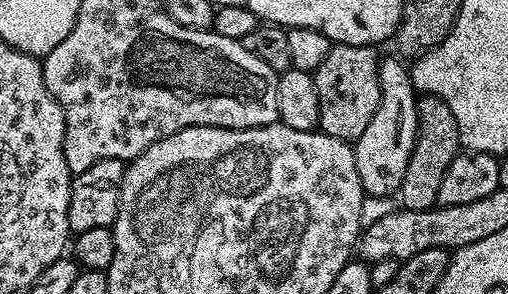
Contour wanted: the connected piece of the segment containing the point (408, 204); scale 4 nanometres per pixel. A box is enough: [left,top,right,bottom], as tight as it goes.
[399,95,461,211]

